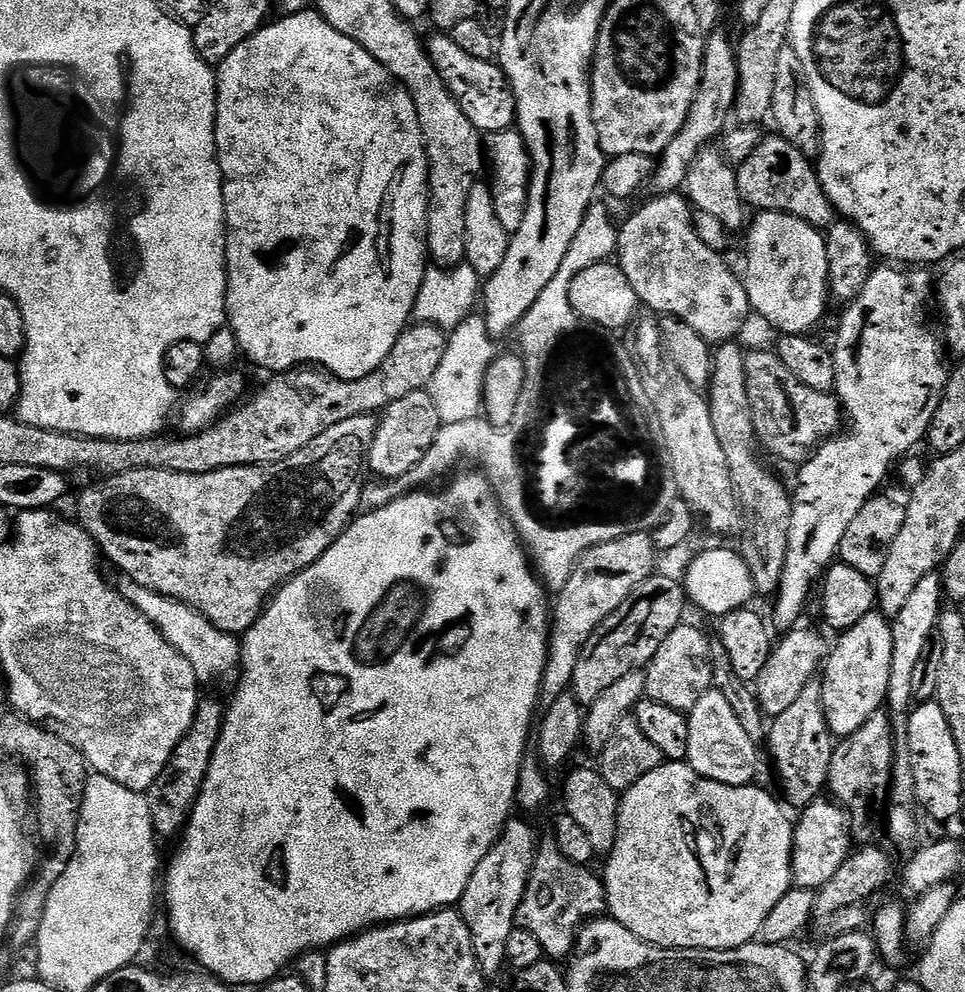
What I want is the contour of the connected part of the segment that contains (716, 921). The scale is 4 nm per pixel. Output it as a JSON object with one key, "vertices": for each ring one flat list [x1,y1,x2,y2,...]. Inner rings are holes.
{"vertices":[[662,762,654,770,642,774,638,782,623,789,617,810,616,841,611,852,607,853,608,865,605,866,604,872,602,871,604,892,608,896,607,911,611,919,626,926,626,930,630,930,647,944,657,944,660,948,726,950,753,943,760,936,760,928,766,922,770,910,778,906,778,898,782,898,782,894,786,894,789,888,793,887,792,840,796,836,793,817,788,817,789,809,779,799,776,801,766,789,756,787,755,783,730,786,722,782,714,782,698,774,687,762]]}

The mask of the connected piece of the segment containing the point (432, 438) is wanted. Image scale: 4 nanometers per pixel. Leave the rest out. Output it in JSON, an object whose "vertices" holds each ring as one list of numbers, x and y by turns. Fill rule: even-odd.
{"vertices":[[427,390,411,392,406,394,406,398,398,398,379,413,376,433,372,435,372,442,368,445,367,467,371,471,373,468,380,476,402,476,411,468,418,467,420,463,423,465,428,459,428,451,436,444,441,427,438,408]]}

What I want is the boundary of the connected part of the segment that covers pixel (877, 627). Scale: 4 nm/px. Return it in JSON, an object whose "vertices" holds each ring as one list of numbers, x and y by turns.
{"vertices":[[873,610,862,618,854,626,843,629,839,633,840,641,836,645,831,645,826,659,822,664,822,676,824,680,819,681,822,690,822,702,824,703,824,713,826,722,830,726,833,737,843,738,854,734,870,714,881,711,888,694,888,679,890,678,890,658,892,657,892,626,887,615]]}

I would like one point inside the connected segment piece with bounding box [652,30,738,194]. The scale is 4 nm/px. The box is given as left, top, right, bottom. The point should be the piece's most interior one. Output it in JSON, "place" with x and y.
{"place":[716,96]}

